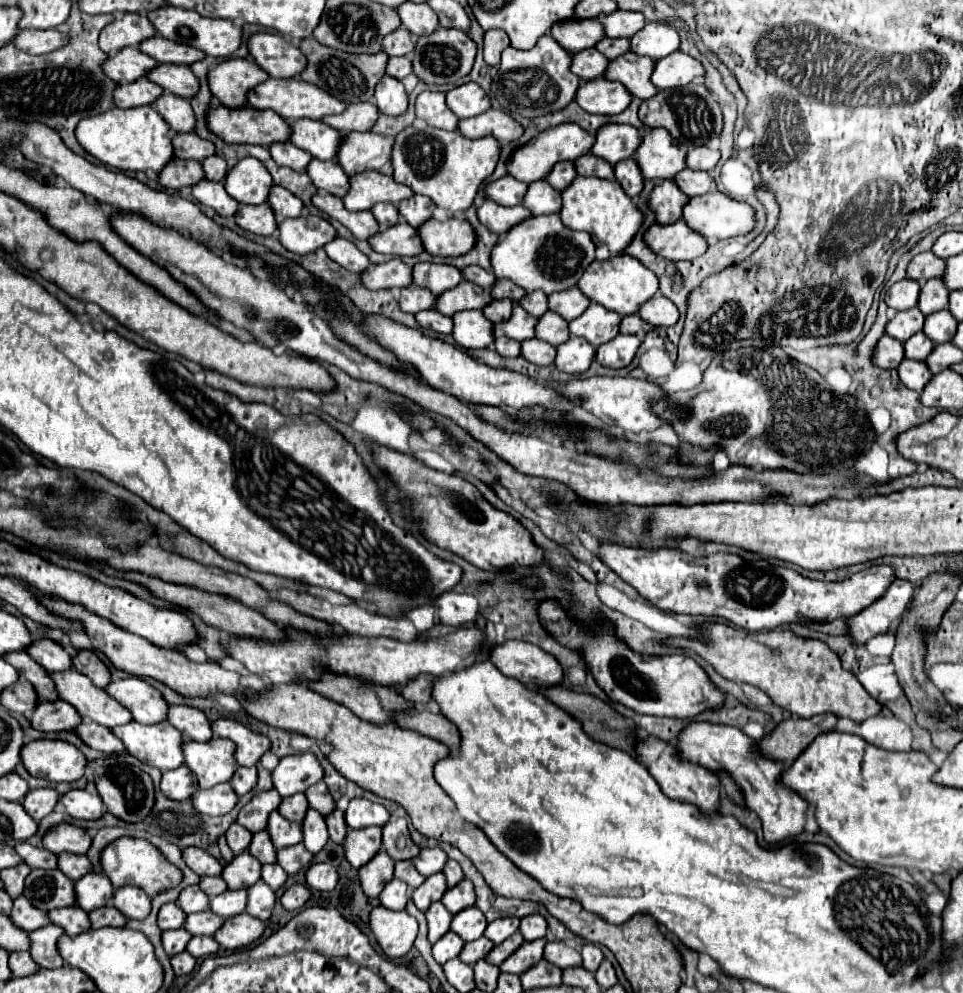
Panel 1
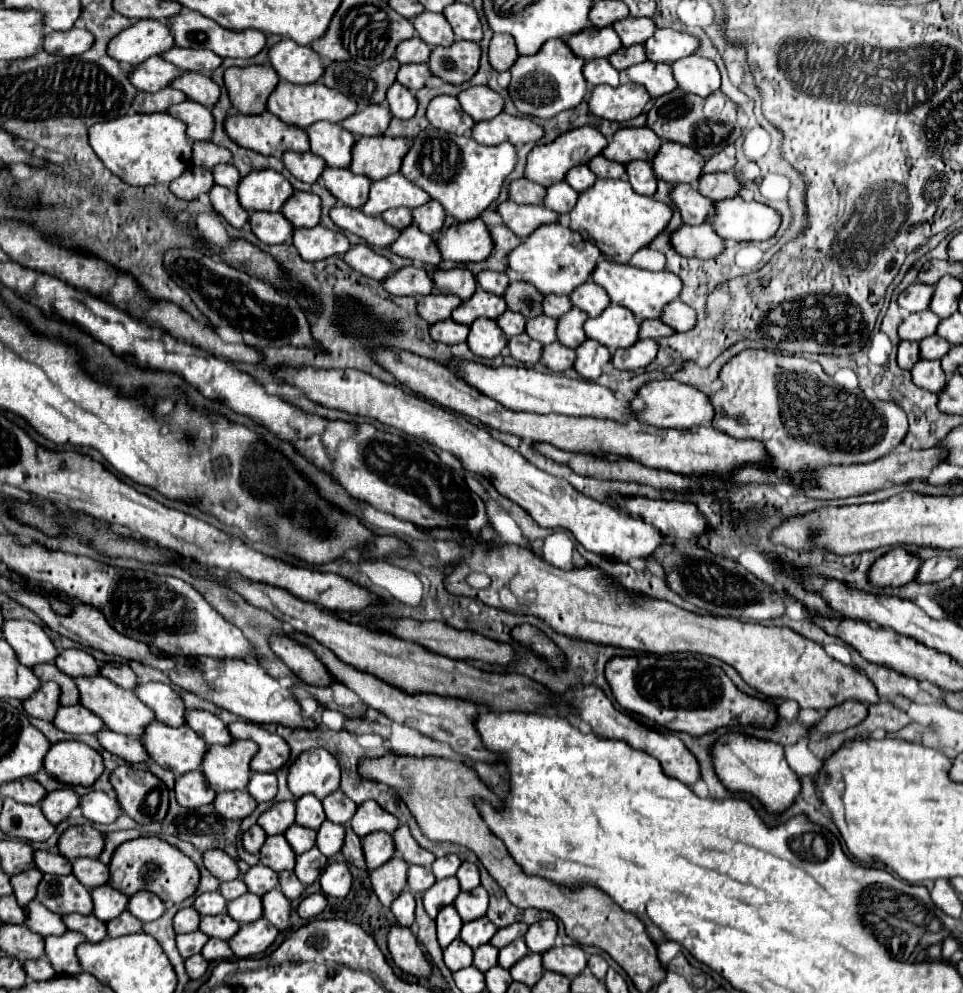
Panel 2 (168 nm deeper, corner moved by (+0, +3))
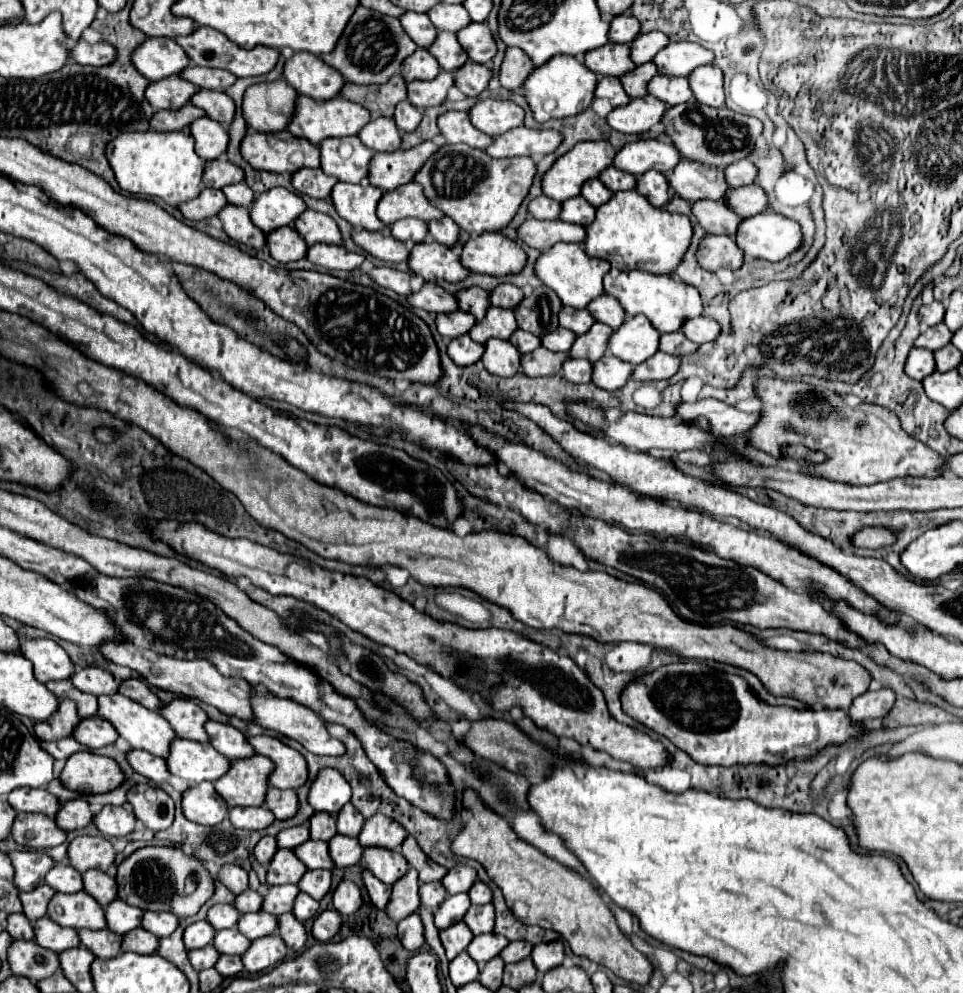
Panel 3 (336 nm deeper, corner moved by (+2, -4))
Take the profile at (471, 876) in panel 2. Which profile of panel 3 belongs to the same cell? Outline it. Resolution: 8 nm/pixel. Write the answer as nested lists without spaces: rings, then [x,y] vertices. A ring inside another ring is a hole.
[[[482,881],[474,883],[474,887],[470,889],[470,901],[472,905],[486,905],[486,903],[492,903],[492,889],[488,885],[484,885]]]

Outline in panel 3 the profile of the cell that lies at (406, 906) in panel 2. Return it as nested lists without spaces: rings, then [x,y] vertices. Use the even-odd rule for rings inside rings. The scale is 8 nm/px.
[[[414,913],[414,915],[410,915],[410,919],[402,919],[398,923],[398,935],[400,935],[402,945],[410,953],[416,953],[416,951],[422,949],[422,945],[424,945],[424,925],[422,925],[418,913]]]

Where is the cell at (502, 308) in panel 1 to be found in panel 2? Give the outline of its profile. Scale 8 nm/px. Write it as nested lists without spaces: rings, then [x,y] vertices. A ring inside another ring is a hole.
[[[506,310],[504,314],[500,314],[496,318],[496,324],[504,330],[506,336],[514,336],[514,334],[522,334],[524,332],[524,316],[520,316],[520,312],[512,312]]]

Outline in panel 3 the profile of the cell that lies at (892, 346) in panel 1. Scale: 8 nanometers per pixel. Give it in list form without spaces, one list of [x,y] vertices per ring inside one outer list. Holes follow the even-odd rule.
[[[912,349],[906,361],[906,375],[910,375],[912,379],[922,381],[924,377],[932,375],[936,371],[936,361],[934,361],[934,353],[926,351],[926,349]]]

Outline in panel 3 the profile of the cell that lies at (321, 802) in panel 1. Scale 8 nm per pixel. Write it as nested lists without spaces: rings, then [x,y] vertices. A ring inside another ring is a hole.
[[[346,803],[346,807],[342,807],[342,811],[338,813],[338,833],[340,835],[348,835],[348,837],[358,837],[362,827],[364,827],[364,817],[354,809],[352,803]]]

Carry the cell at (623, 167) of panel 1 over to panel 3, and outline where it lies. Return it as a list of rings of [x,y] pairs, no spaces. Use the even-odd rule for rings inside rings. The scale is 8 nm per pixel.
[[[646,171],[646,175],[638,177],[638,193],[642,193],[654,207],[666,207],[672,199],[672,191],[668,179],[658,171]]]

